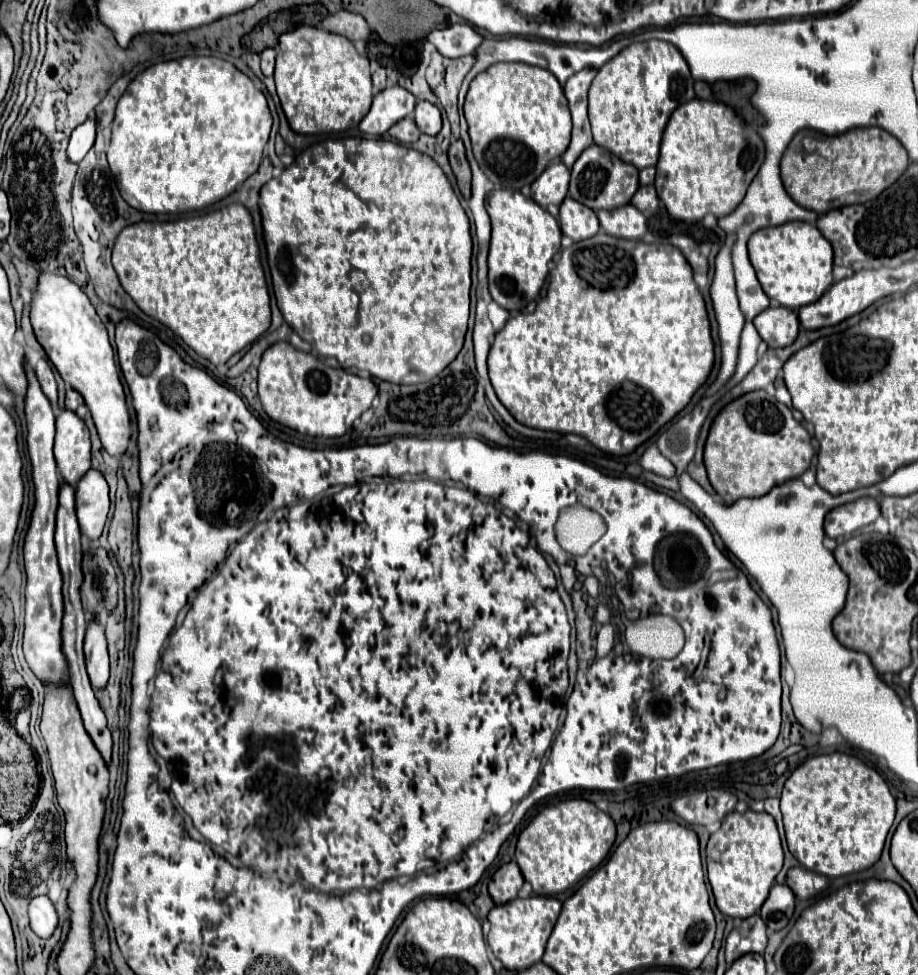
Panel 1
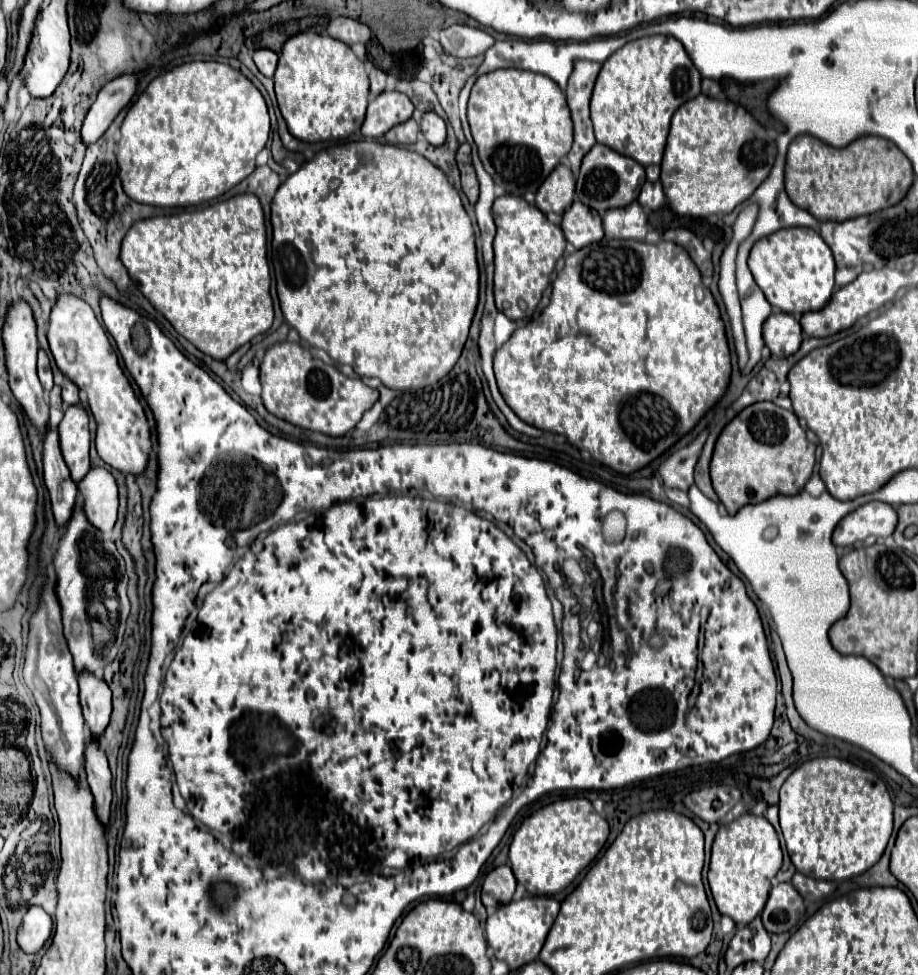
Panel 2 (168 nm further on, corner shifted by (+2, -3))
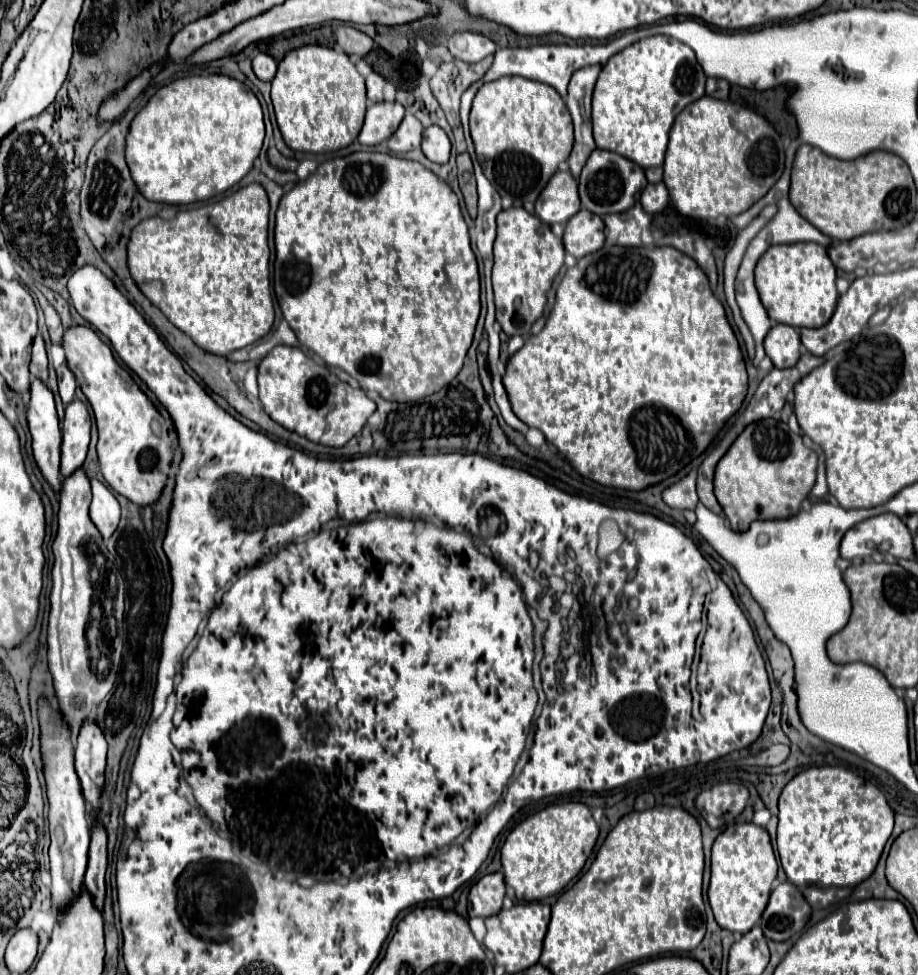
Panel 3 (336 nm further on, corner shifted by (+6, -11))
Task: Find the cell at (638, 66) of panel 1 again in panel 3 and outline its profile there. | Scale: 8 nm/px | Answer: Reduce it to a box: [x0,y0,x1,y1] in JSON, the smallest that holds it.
[592,35,706,169]

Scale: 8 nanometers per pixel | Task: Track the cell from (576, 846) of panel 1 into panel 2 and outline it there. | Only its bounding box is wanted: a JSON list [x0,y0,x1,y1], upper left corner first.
[510,797,610,895]

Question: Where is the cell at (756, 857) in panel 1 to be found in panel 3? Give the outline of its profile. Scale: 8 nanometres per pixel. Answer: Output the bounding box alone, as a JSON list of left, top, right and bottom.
[708,823,778,933]

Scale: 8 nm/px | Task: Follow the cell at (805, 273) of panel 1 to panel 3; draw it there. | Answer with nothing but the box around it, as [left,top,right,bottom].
[756,243,838,329]

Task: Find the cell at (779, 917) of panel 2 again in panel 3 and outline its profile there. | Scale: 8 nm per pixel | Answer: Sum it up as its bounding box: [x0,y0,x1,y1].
[760,881,812,941]

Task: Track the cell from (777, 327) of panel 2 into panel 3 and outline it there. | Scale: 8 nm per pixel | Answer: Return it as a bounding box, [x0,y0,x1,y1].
[764,325,800,369]

